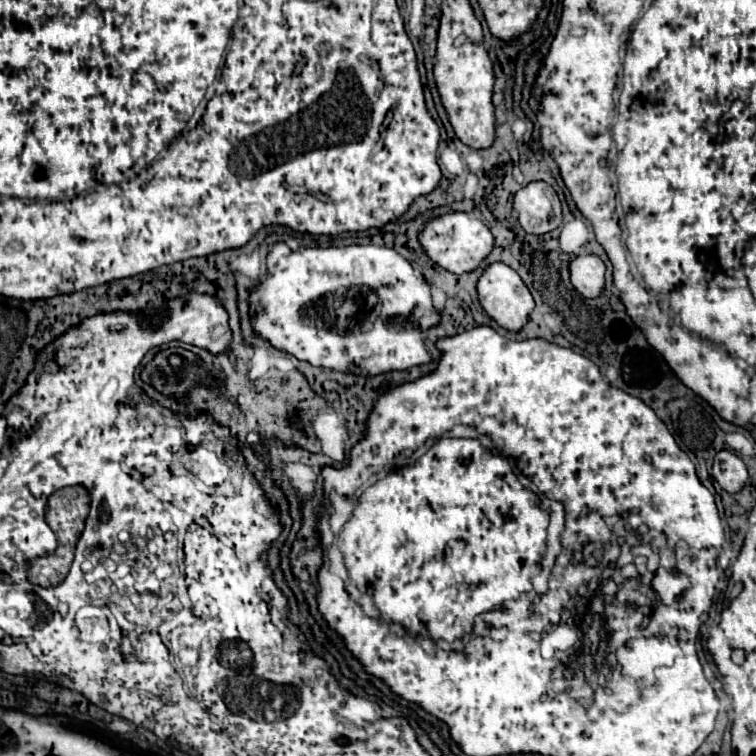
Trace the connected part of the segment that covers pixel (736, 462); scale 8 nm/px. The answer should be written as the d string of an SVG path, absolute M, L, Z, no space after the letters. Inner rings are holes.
M723 449L713 459L713 477L727 493L737 493L747 481L747 467L739 455Z

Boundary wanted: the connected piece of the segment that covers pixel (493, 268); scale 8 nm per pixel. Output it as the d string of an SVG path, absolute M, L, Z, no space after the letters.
M505 263L489 265L489 269L481 275L477 289L479 289L479 301L481 301L483 309L487 311L487 315L491 315L509 333L521 331L523 325L527 323L531 311L535 309L535 301L533 301L531 291L523 283L523 279L511 267L507 267Z

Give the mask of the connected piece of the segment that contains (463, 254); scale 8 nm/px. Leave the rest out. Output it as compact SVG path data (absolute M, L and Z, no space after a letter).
M455 211L443 215L439 219L429 221L427 227L423 229L423 233L419 235L419 241L421 241L423 249L425 249L425 253L437 265L441 265L441 267L445 267L445 269L449 269L451 273L457 273L457 275L475 271L479 267L479 263L495 247L495 237L493 237L491 229L483 221L479 221L479 219L475 219L475 217L467 215L467 213L455 213Z

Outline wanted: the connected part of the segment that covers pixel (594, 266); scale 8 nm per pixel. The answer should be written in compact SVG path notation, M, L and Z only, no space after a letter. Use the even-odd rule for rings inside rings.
M583 255L571 261L571 283L583 297L599 297L605 287L605 263L597 255Z

